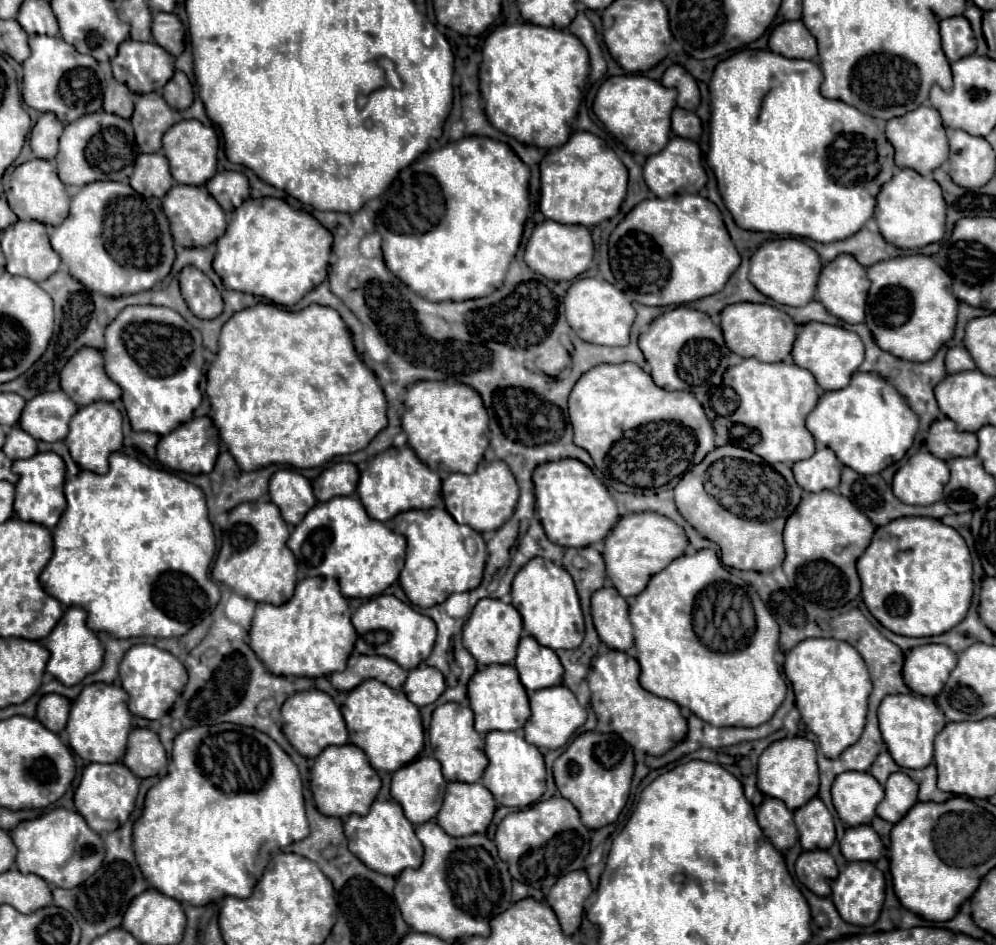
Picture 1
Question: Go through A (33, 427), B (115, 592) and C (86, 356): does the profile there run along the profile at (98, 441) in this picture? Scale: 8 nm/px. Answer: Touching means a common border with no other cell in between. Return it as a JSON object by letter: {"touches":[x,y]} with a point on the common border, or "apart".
{"A":{"touches":[69,423]},"B":{"touches":[108,465]},"C":{"touches":[97,401]}}

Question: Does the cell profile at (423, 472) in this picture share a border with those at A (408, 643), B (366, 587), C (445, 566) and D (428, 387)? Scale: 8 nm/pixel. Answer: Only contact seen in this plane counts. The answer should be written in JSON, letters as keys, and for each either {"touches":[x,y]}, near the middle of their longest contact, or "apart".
{"A":"apart","B":{"touches":[367,511]},"C":{"touches":[415,509]},"D":{"touches":[421,460]}}

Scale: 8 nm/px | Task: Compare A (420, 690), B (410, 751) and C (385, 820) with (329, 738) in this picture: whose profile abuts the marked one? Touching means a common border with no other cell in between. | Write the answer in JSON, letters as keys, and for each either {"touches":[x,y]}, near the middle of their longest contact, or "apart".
{"A":"apart","B":{"touches":[344,721]},"C":"apart"}

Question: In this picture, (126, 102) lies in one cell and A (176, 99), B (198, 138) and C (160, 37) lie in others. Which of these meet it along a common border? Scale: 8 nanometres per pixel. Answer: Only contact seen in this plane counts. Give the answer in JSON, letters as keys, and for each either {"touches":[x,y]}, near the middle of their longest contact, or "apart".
{"A":"apart","B":"apart","C":"apart"}

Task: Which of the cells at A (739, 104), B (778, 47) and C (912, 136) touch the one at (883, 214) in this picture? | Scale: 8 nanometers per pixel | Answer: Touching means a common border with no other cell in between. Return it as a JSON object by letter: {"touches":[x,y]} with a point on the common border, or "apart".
{"A":{"touches":[879,189]},"B":"apart","C":{"touches":[916,171]}}

